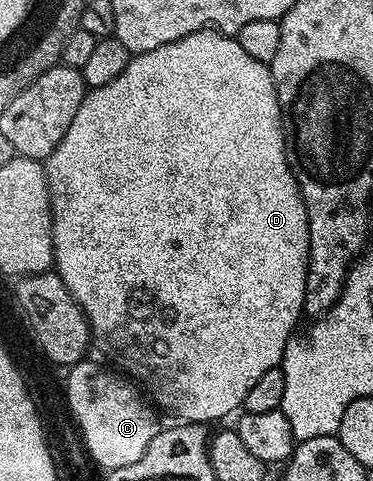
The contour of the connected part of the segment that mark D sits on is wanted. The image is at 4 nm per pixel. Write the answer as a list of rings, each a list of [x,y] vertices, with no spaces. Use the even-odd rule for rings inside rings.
[[[209,29],[195,31],[141,55],[132,55],[126,69],[122,69],[110,85],[94,87],[87,92],[61,143],[46,160],[48,191],[52,194],[55,274],[84,310],[93,340],[104,346],[105,353],[117,363],[115,366],[125,367],[129,376],[145,379],[151,402],[161,412],[169,411],[184,423],[209,425],[215,419],[226,418],[231,411],[239,412],[246,393],[250,393],[258,377],[262,377],[266,369],[281,366],[288,340],[295,332],[292,330],[304,315],[308,210],[296,178],[292,176],[292,166],[288,164],[285,138],[276,83],[272,80],[269,64],[254,61],[235,37]]]

